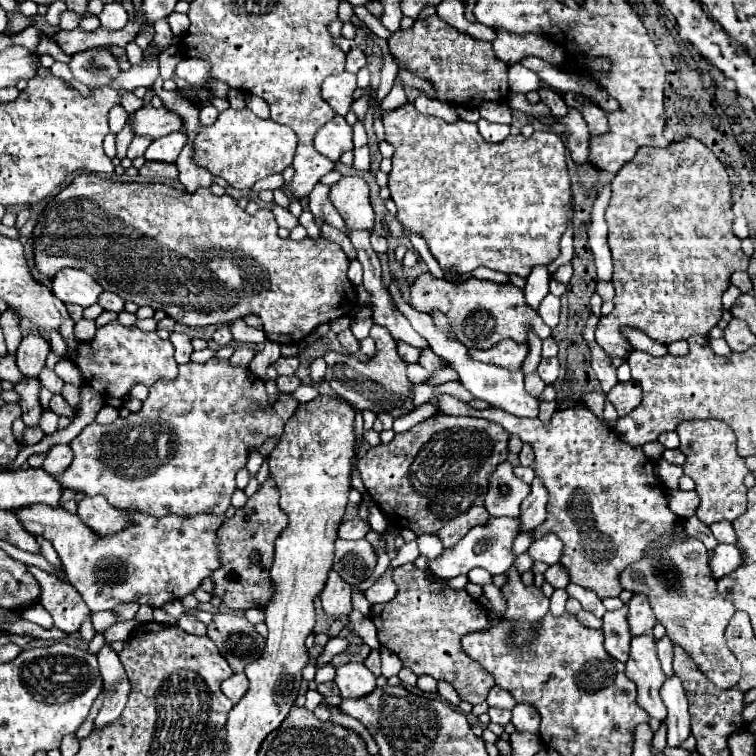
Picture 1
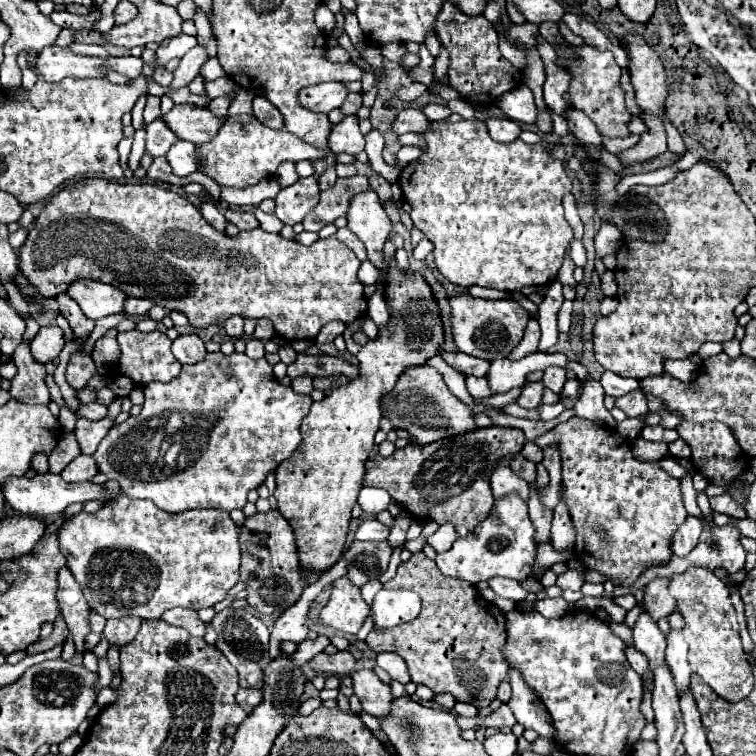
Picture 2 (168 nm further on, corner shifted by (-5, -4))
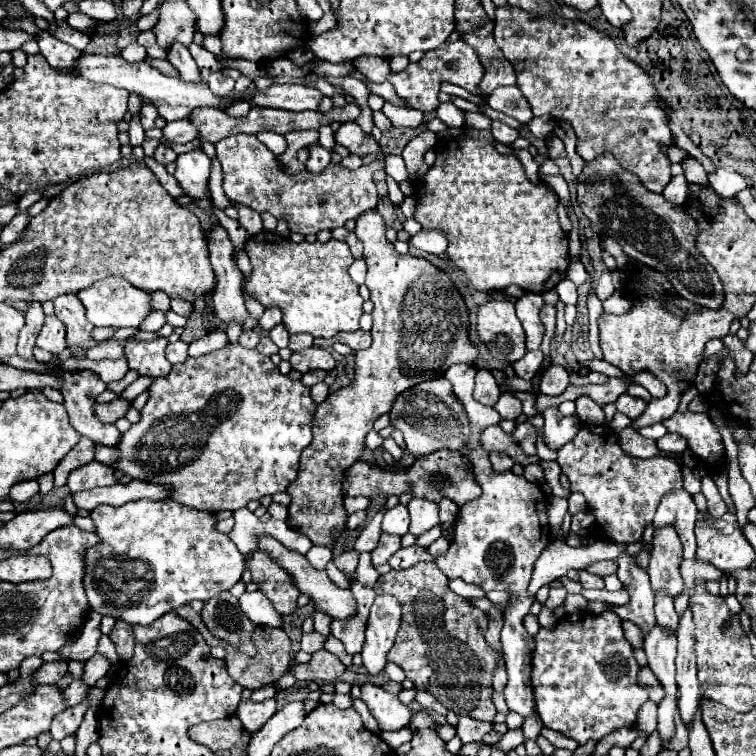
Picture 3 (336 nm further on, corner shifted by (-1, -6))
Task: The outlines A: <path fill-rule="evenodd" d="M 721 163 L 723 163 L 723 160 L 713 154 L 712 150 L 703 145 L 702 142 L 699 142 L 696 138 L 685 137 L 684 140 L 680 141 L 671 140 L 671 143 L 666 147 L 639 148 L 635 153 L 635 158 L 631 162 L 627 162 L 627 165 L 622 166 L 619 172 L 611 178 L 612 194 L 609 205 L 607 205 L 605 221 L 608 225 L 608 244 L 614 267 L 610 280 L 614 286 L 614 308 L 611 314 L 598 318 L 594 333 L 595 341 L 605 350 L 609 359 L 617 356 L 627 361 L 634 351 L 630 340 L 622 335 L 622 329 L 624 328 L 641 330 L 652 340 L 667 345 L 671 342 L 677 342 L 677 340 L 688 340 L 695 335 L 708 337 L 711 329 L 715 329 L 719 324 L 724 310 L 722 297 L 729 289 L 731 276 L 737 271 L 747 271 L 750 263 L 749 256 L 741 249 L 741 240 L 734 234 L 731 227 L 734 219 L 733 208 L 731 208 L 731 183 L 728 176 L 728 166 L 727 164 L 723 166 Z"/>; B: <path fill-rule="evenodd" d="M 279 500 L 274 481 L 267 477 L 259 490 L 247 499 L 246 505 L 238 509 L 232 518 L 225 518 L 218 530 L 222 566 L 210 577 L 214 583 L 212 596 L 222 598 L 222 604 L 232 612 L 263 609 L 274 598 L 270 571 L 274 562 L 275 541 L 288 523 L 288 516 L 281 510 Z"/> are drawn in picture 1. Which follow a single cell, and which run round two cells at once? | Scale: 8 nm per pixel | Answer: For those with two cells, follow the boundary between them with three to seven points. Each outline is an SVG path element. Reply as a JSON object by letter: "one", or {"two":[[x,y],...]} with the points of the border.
{"A":"one","B":"one"}

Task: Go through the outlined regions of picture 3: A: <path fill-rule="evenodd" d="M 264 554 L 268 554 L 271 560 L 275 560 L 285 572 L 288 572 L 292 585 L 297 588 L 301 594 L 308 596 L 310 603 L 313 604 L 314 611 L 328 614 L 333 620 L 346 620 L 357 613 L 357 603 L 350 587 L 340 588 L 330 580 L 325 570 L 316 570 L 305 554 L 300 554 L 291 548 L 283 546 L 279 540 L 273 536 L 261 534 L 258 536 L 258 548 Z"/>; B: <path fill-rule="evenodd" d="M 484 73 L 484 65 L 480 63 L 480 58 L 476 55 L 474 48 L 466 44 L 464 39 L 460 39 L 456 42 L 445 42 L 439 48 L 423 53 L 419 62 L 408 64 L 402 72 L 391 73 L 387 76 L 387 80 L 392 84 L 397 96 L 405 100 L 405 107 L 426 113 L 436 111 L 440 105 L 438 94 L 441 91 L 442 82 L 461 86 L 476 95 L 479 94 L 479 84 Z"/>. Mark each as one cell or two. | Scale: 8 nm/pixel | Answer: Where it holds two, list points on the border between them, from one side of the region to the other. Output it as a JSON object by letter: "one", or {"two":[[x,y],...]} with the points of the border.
{"A":"one","B":"one"}

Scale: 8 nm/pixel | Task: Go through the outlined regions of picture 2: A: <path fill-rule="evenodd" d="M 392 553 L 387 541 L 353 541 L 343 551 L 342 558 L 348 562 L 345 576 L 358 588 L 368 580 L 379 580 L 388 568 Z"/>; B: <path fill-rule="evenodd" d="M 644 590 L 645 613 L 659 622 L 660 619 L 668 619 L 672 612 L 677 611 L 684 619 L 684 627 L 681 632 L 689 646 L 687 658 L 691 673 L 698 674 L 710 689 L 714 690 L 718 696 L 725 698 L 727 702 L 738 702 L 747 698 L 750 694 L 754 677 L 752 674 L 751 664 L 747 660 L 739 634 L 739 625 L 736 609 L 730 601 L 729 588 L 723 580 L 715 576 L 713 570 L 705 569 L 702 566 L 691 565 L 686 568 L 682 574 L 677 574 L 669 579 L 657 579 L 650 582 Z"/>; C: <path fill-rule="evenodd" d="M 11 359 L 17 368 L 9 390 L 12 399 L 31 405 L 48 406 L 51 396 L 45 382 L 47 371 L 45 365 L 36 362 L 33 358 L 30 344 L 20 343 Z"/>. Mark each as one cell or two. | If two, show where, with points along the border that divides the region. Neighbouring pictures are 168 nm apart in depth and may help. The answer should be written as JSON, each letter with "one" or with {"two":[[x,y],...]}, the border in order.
{"A":"one","B":{"two":[[669,580],[666,588],[675,599],[677,610]]},"C":"one"}

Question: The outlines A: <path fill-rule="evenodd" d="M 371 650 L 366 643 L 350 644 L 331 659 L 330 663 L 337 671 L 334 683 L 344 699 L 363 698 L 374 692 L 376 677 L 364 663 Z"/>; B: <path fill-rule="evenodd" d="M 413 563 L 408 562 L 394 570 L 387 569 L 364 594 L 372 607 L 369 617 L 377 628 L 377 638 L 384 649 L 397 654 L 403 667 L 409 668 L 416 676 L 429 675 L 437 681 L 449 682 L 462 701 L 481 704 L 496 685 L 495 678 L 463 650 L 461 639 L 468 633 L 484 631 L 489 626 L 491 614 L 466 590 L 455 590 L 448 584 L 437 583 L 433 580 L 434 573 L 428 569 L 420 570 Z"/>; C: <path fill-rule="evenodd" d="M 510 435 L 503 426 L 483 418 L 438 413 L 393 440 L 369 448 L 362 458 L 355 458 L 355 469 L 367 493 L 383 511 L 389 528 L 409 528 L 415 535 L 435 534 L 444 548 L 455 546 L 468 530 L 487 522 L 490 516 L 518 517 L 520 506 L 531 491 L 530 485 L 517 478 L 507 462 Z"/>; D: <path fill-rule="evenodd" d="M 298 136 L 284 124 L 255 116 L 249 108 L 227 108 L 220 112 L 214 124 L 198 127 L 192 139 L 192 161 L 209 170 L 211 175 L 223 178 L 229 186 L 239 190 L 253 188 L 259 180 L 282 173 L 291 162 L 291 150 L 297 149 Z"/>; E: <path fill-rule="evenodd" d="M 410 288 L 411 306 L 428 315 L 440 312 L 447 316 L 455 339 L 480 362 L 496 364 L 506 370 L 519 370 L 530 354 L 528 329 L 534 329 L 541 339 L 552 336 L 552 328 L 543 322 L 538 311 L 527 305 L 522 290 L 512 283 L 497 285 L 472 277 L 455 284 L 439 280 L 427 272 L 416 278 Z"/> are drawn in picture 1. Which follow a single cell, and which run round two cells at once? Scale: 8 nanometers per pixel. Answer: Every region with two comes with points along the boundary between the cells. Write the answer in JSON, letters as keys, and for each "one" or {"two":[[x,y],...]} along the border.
{"A":{"two":[[363,663],[354,661],[341,665],[336,669]]},"B":{"two":[[392,570],[392,581],[397,588],[393,599],[384,604],[375,604],[372,607]]},"C":{"two":[[505,461],[488,478],[484,505],[490,515]]},"D":"one","E":{"two":[[527,343],[506,337],[489,349],[469,349]]}}

